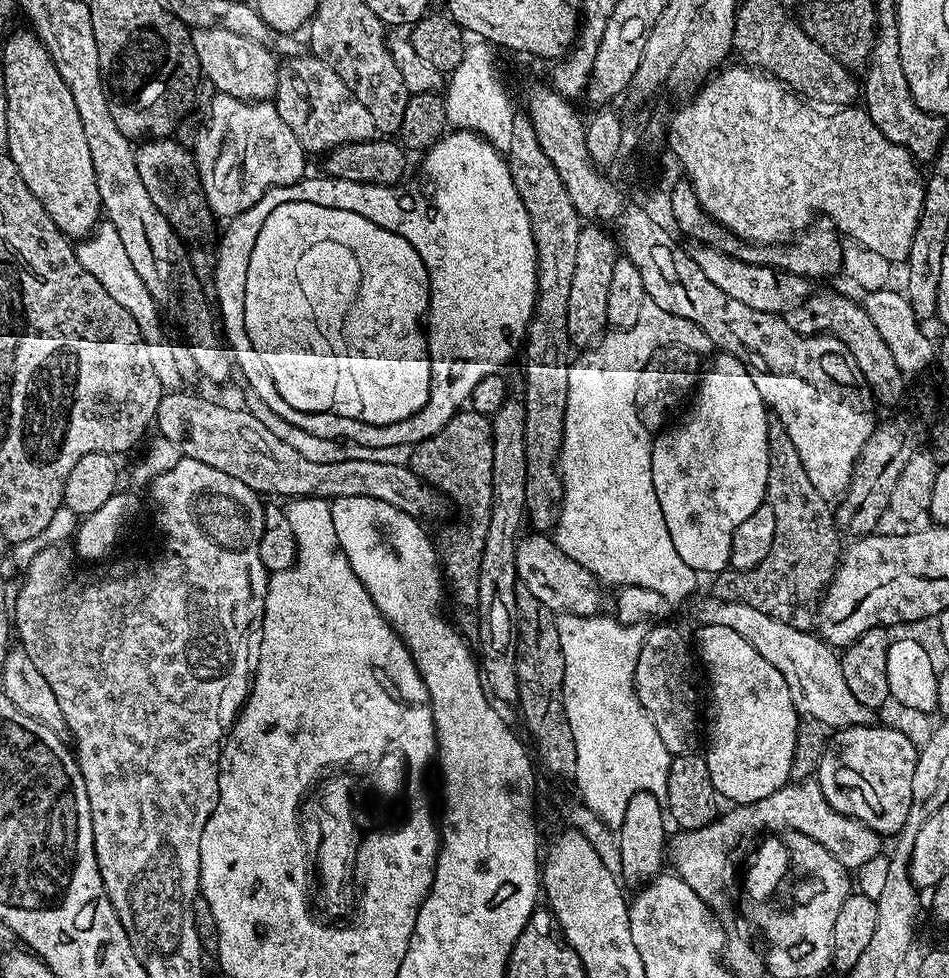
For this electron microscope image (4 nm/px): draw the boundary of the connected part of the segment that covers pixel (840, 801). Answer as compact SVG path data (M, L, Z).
M879 722L841 728L831 733L828 749L824 752L815 779L820 781L826 802L830 802L830 806L838 810L838 814L846 814L862 822L870 830L880 833L881 837L892 838L904 829L906 814L910 814L917 751L917 741L912 741L906 733L899 732L896 728L883 728Z

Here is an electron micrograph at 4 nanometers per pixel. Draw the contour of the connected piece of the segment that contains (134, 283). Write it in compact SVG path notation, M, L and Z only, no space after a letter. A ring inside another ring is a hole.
M101 222L97 224L91 236L83 237L75 245L75 250L78 262L82 262L82 266L90 270L90 274L94 274L98 282L102 282L106 294L110 294L110 298L115 298L130 313L130 318L138 322L138 330L146 342L146 350L150 350L150 362L154 366L154 371L158 373L158 382L166 386L179 385L176 383L181 383L182 377L178 372L178 365L174 362L172 344L164 341L164 332L160 329L162 313L156 307L154 300L150 298L150 292L146 290L142 278L138 278L138 270L130 266L130 257L126 255L126 249L122 247L122 238L118 238L118 230L114 230L112 224Z

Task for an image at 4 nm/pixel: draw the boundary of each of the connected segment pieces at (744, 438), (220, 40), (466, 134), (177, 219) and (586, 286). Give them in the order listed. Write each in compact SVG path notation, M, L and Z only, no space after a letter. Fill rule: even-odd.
M729 352L713 355L712 369L701 375L694 399L687 409L688 421L677 428L661 431L652 441L652 481L654 494L658 494L658 506L662 506L662 518L666 518L666 530L670 530L670 542L678 550L678 558L686 562L697 574L719 574L729 567L730 542L734 530L754 510L765 503L768 483L768 429L769 409L748 367Z
M198 28L191 33L194 54L198 54L203 79L216 87L219 94L230 94L239 100L268 102L276 95L278 86L278 59L265 43L242 38L234 30Z
M449 131L447 134L441 136L439 142L435 144L433 148L429 148L427 152L423 153L424 184L418 185L417 188L410 189L409 192L404 189L404 186L359 184L358 182L350 182L349 180L339 180L333 176L317 174L313 180L311 180L311 178L305 178L290 186L271 188L261 200L254 202L254 206L250 206L250 210L246 210L242 214L231 217L231 219L227 221L228 229L225 230L224 237L220 240L220 245L217 246L216 250L214 249L214 285L216 284L216 296L214 292L214 300L218 305L218 320L222 325L223 339L230 349L235 363L237 365L240 363L242 366L248 364L250 350L252 349L250 338L244 340L246 325L243 321L243 303L245 301L246 270L249 269L250 254L254 254L254 242L258 238L258 230L262 230L266 218L273 213L276 206L285 205L286 202L301 200L302 202L314 202L315 205L319 206L334 207L337 210L356 211L358 214L362 214L362 218L374 222L374 226L382 226L382 230L390 230L394 234L406 238L406 242L410 242L410 246L414 246L414 250L418 250L418 254L422 258L422 262L426 266L428 277L430 278L430 294L428 295L428 310L426 313L426 335L428 338L430 374L432 377L430 378L430 398L426 402L426 406L422 406L422 410L418 410L418 414L414 414L402 422L382 425L367 424L361 420L339 416L336 412L308 412L308 424L304 424L302 430L309 431L310 434L317 435L318 438L362 444L366 447L386 447L405 443L408 439L408 432L416 432L416 437L418 437L419 440L425 440L427 436L438 434L438 430L442 430L442 426L446 426L446 422L450 422L450 418L454 418L454 414L458 410L463 409L465 405L471 401L472 395L474 394L474 386L478 386L478 382L482 382L482 378L499 373L501 371L500 367L502 367L515 352L517 355L524 335L528 333L528 324L532 320L532 311L536 305L536 243L534 242L534 234L530 226L530 218L526 214L526 206L522 202L522 198L518 198L518 190L514 186L514 178L508 169L507 159L496 150L495 146L492 145L489 140L484 139L481 135L477 135L473 131L457 131L458 132Z
M148 138L141 144L144 145L135 149L138 178L142 178L142 186L154 198L154 206L166 214L166 222L185 241L204 242L212 232L214 217L200 185L193 153L172 138Z
M600 226L581 227L578 234L578 251L574 262L574 279L570 285L570 306L566 309L568 339L577 349L583 350L596 343L609 327L606 318L606 301L610 295L610 278L614 262L618 259L618 244L603 232Z

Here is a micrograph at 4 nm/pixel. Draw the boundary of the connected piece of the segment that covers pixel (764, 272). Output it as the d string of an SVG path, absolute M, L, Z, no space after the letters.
M693 243L691 247L690 254L694 262L698 262L698 270L702 270L702 274L706 274L706 278L710 278L710 282L714 282L718 290L722 290L722 294L730 294L730 298L746 302L750 310L783 314L788 309L805 303L810 295L809 281L805 277L793 276L763 264L747 264L705 244Z

